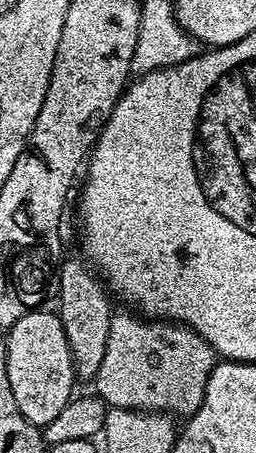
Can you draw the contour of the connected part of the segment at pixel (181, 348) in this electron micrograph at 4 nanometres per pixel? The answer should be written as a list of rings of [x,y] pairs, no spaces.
[[[129,313],[133,315],[114,314],[111,321],[111,329],[107,333],[107,353],[103,353],[103,365],[99,365],[99,373],[95,380],[96,394],[100,396],[109,407],[126,407],[132,411],[156,411],[158,413],[172,413],[174,416],[188,417],[199,409],[199,405],[205,396],[207,389],[207,377],[211,377],[213,365],[215,362],[215,352],[211,345],[207,345],[207,341],[203,341],[203,337],[199,337],[199,333],[195,333],[192,327],[187,327],[172,321],[154,321],[148,317],[142,317],[137,313]]]

